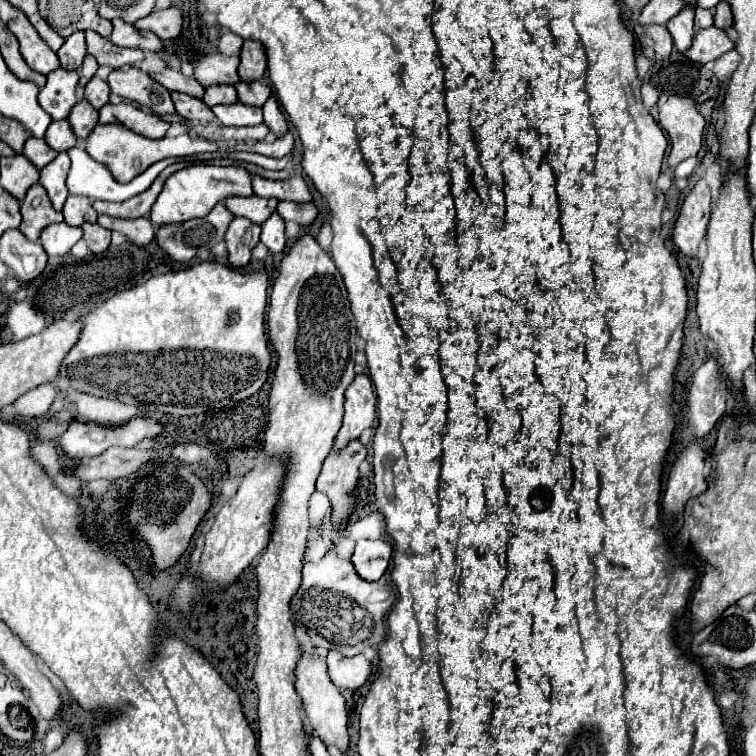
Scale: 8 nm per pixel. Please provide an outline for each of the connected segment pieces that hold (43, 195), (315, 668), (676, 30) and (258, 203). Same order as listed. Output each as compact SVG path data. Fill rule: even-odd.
M33 184L27 190L25 200L21 202L21 214L23 214L23 222L19 226L19 230L31 240L35 242L41 234L43 228L47 228L49 224L57 224L63 222L63 214L53 210L47 192L41 184Z
M305 652L301 654L297 668L295 668L295 690L301 696L303 712L307 716L307 724L317 730L317 736L331 746L337 746L341 752L349 748L349 736L347 736L347 710L345 710L345 698L341 692L333 686L327 670L325 660L317 656L317 652Z
M687 4L679 14L675 14L665 26L669 30L669 34L673 36L673 44L679 52L685 52L691 42L693 42L693 34L695 34L695 26L693 26L693 14L695 8L691 4Z
M231 196L225 198L225 208L233 216L245 216L255 224L263 224L271 212L277 208L277 198L259 198L259 196Z

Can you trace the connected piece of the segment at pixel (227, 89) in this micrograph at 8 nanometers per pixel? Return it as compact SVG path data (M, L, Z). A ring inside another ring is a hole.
M213 84L205 88L203 94L203 102L207 106L215 106L215 104L233 104L237 100L237 92L233 86L227 84Z

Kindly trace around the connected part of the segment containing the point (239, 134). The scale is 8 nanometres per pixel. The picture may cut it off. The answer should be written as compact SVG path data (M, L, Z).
M265 124L259 126L243 126L243 128L235 128L235 138L237 140L263 140L267 136L269 128Z

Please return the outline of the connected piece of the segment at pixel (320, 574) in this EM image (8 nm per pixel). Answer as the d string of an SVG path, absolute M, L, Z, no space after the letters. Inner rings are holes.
M327 552L319 562L303 564L303 584L291 598L295 620L309 632L315 632L337 646L355 646L361 638L367 646L377 646L385 638L385 614L395 602L395 592L385 582L365 582L353 570L349 560ZM383 610L383 624L381 624Z

